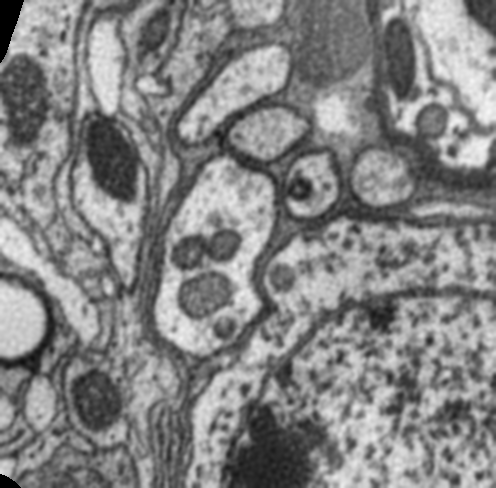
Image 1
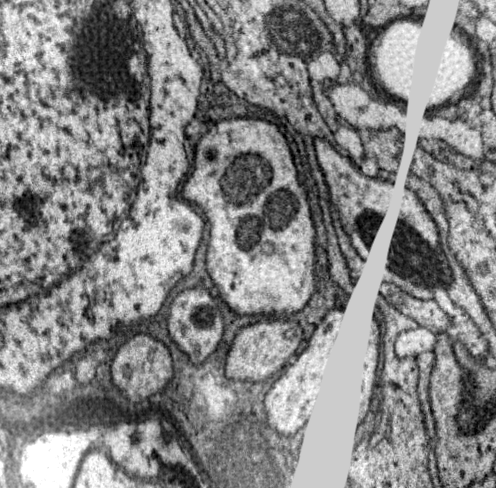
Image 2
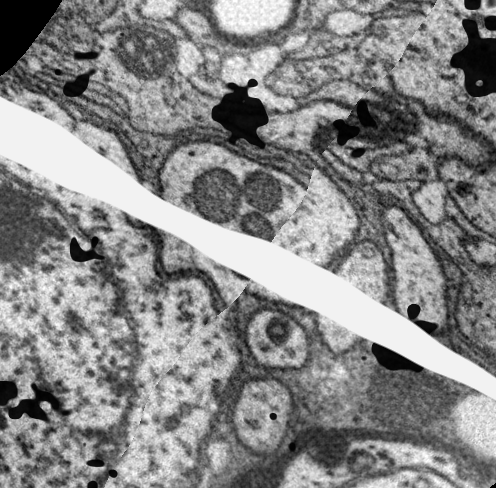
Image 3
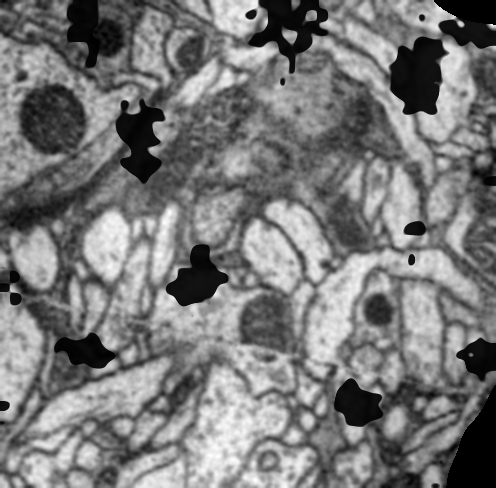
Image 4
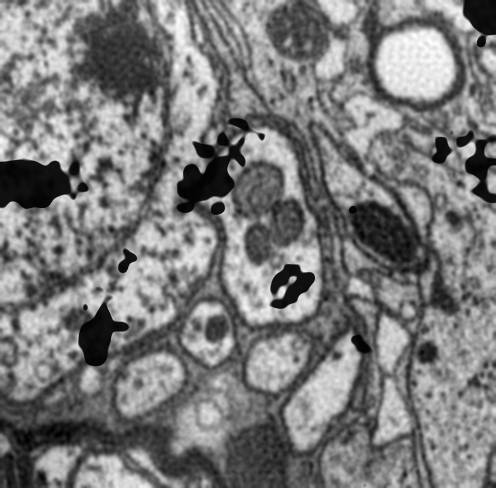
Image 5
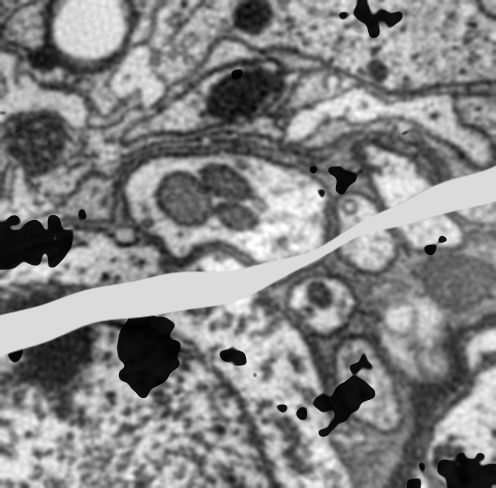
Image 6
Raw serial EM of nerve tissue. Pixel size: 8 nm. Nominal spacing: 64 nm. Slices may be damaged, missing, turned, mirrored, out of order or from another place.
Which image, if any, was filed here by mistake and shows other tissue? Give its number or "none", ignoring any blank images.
4

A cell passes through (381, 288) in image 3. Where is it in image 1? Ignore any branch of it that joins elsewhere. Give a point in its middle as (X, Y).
(265, 134)

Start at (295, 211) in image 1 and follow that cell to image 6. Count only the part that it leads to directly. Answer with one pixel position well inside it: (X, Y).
(324, 303)

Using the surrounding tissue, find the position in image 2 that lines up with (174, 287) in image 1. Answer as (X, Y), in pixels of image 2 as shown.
(279, 168)

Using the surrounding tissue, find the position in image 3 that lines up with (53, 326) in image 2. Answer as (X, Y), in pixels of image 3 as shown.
(165, 439)

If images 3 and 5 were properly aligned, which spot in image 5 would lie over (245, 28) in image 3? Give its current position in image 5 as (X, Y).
(395, 81)

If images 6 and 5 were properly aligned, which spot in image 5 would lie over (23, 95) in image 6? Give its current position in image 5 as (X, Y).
(333, 10)

